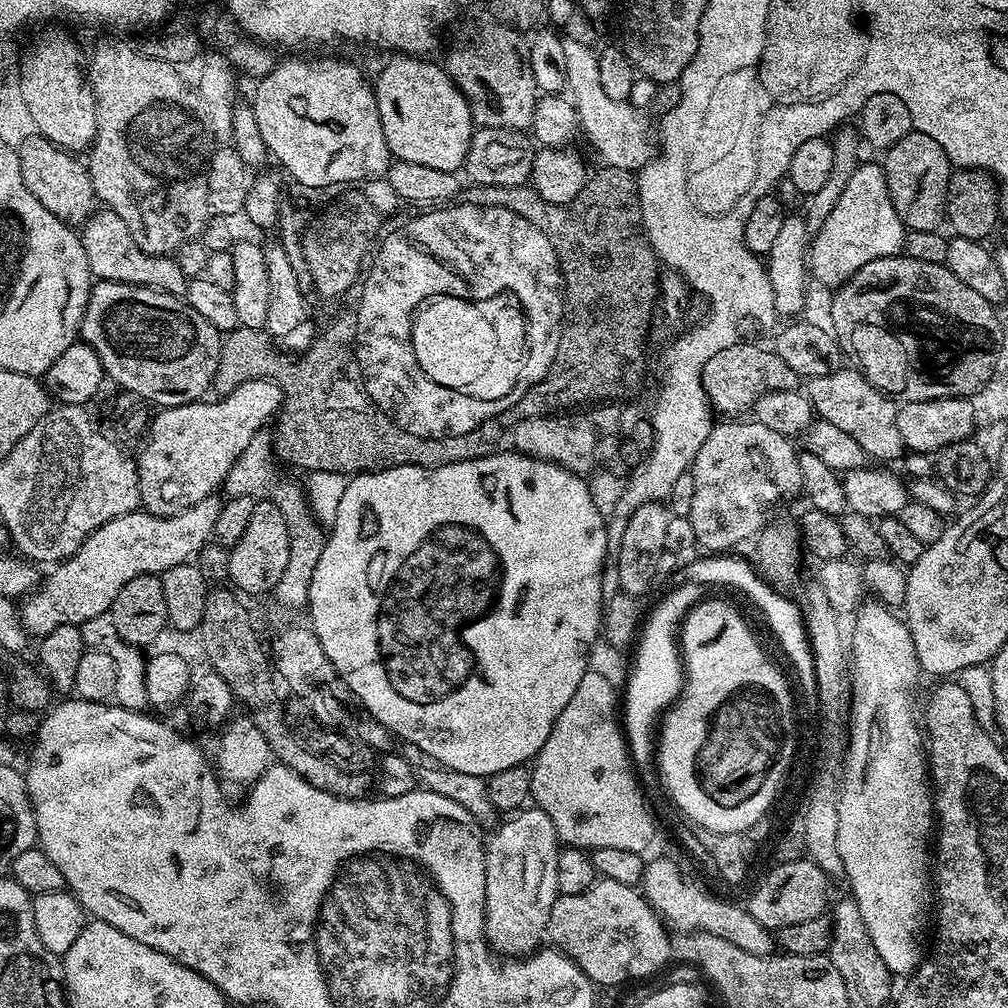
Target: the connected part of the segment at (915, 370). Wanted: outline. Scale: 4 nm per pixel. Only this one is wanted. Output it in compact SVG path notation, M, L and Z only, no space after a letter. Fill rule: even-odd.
M906 255L887 256L886 258L874 258L874 262L866 262L862 270L858 270L853 276L839 288L831 293L832 296L832 324L831 331L836 341L840 344L845 357L856 359L855 367L864 373L864 376L873 384L879 392L885 396L891 396L900 402L922 402L923 400L947 400L949 398L968 398L973 393L979 392L984 383L991 376L995 362L998 359L1000 325L996 317L997 309L978 290L970 290L963 282L958 282L954 274L944 264L931 264L930 262L918 262Z

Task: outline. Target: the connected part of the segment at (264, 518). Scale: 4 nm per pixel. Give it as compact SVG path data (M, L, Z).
M271 498L257 499L254 514L250 514L250 523L247 524L242 538L238 538L238 542L227 553L228 576L233 580L231 583L241 593L249 592L252 596L260 596L263 592L271 593L278 586L282 574L286 574L291 541L286 518L279 506Z

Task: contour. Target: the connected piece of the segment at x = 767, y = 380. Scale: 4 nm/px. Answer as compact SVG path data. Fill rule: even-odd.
M741 340L714 354L703 366L700 376L710 405L717 413L722 412L725 416L745 413L742 411L747 407L749 409L755 403L755 397L763 393L797 391L802 382L797 372L778 357L775 349L750 344L747 340Z

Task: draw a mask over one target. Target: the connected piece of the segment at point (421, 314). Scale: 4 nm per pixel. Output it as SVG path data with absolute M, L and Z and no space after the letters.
M456 296L433 299L415 313L411 329L412 342L418 365L442 386L468 390L472 388L471 384L492 380L492 374L496 374L500 368L500 376L494 376L494 384L482 386L482 396L494 399L510 394L508 386L512 386L512 377L518 370L518 364L510 362L510 358L516 360L516 354L503 354L495 330L492 330L492 319L484 317L481 308L473 301L460 300Z

